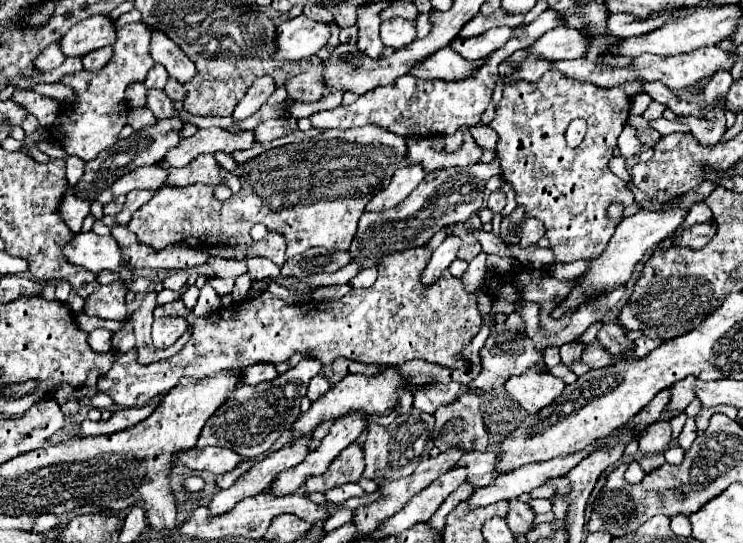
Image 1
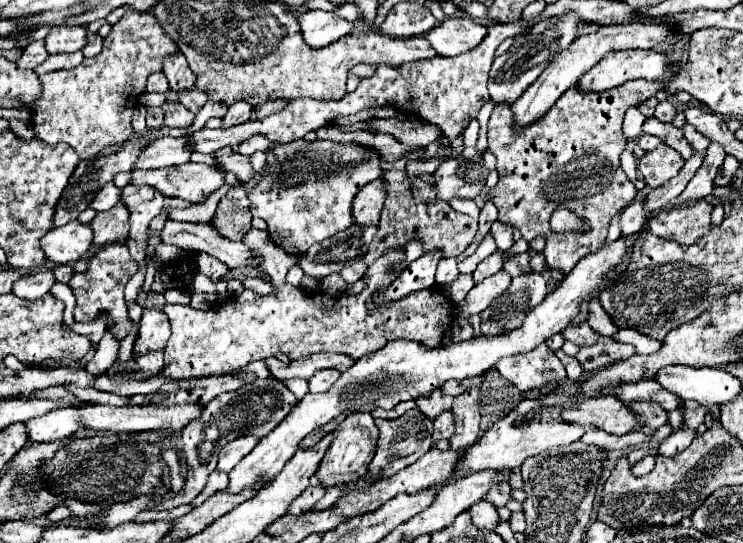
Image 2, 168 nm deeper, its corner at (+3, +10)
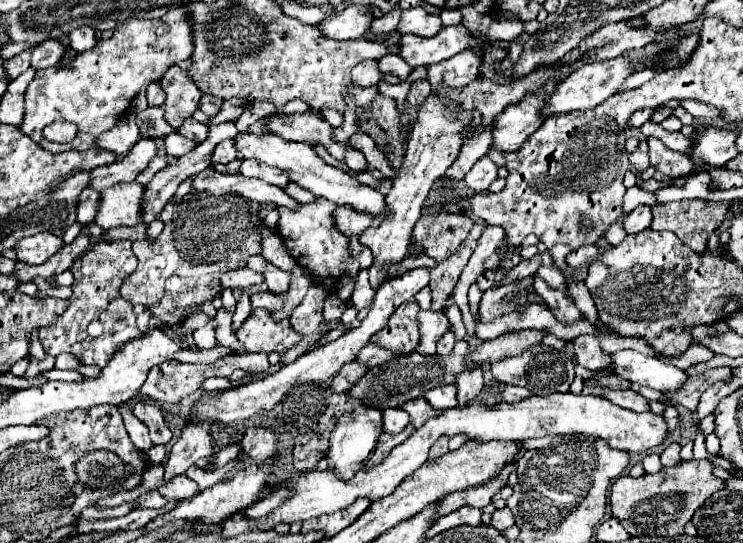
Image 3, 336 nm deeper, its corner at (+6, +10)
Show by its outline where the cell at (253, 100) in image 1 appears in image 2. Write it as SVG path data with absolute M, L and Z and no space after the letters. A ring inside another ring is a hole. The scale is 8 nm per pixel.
M238 100L238 102L230 104L230 108L228 108L226 116L222 118L222 120L224 120L222 128L230 128L230 126L236 126L236 124L246 122L246 120L250 118L250 110L252 110L252 106L250 106L250 104L246 104L246 102L242 102L242 100Z

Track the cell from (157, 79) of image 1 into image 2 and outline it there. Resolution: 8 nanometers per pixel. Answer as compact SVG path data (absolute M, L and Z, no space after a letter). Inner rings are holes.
M154 72L148 76L148 86L146 92L166 92L168 90L168 80L164 72Z

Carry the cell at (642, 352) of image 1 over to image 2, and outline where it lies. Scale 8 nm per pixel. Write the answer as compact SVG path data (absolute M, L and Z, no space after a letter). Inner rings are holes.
M602 336L596 340L596 344L580 348L578 360L584 366L584 370L598 370L632 354L634 354L632 344L622 344L616 342L612 336Z

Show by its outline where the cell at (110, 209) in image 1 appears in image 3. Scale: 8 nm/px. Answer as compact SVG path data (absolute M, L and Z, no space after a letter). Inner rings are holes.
M85 188L79 196L79 204L77 204L77 222L79 224L91 224L95 214L97 214L97 206L99 206L99 192L93 192L91 188Z

